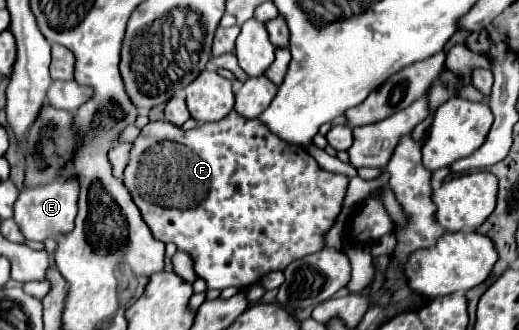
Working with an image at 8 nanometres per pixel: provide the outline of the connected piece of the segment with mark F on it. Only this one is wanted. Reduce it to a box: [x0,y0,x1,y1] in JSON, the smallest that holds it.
[122,110,348,290]

